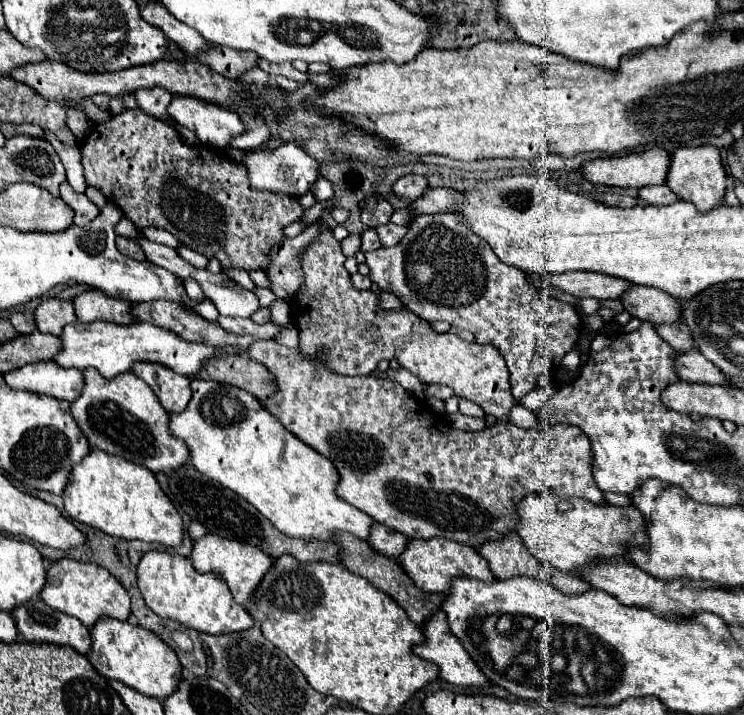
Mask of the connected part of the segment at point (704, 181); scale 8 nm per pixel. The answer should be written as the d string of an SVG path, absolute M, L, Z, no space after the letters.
M715 146L699 148L677 148L671 154L671 168L667 186L685 202L693 202L697 212L709 212L725 202L727 192L727 174L723 170L719 150Z

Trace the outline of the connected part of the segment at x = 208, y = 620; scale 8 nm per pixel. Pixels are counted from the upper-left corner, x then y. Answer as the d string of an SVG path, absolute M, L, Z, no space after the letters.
M147 552L137 568L139 590L145 604L161 618L171 618L187 628L207 634L227 634L237 630L247 630L255 624L251 614L239 606L229 588L213 574L201 574L193 568L189 558L169 552Z

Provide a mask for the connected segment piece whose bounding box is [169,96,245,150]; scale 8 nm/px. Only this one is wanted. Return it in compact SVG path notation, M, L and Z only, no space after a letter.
M173 96L169 114L177 124L195 132L205 146L223 150L229 146L231 138L245 134L245 124L237 112L189 96Z

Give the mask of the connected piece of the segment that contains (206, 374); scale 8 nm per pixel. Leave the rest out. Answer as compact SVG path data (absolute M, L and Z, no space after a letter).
M249 354L217 356L201 370L201 378L237 386L251 392L261 402L277 392L277 382L273 382L273 374L265 368L265 364L251 360Z

